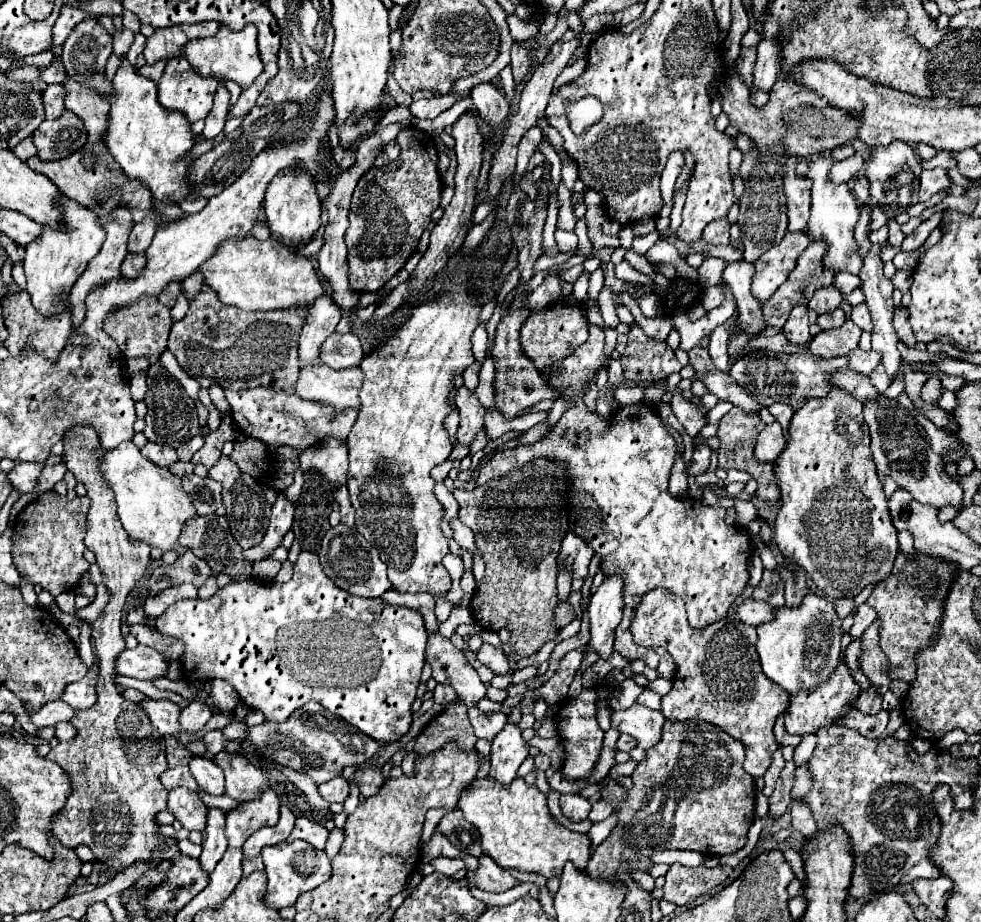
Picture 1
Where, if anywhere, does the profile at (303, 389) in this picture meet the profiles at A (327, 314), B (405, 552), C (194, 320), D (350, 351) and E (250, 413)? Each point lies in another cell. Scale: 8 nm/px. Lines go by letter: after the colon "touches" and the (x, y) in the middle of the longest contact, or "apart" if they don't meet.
A: touches (310, 363)
B: touches (361, 386)
C: touches (297, 379)
D: touches (338, 369)
E: touches (324, 404)

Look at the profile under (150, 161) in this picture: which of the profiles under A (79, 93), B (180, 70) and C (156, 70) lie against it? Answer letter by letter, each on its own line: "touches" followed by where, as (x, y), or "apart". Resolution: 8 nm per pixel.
A: touches (106, 124)
B: touches (168, 108)
C: touches (145, 76)

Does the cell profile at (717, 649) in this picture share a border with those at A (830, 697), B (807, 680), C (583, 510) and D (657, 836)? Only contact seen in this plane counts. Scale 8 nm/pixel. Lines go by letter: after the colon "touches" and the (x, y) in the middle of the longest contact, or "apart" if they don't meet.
A: touches (786, 706)
B: touches (763, 671)
C: touches (683, 612)
D: touches (725, 732)

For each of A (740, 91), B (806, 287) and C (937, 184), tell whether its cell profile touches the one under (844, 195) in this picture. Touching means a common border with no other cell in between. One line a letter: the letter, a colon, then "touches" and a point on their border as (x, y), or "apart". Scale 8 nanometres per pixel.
A: touches (813, 154)
B: touches (825, 255)
C: apart

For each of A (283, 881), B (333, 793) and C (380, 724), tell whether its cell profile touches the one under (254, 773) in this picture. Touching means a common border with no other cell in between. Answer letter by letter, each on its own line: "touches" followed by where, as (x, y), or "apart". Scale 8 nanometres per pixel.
A: apart
B: apart
C: apart

